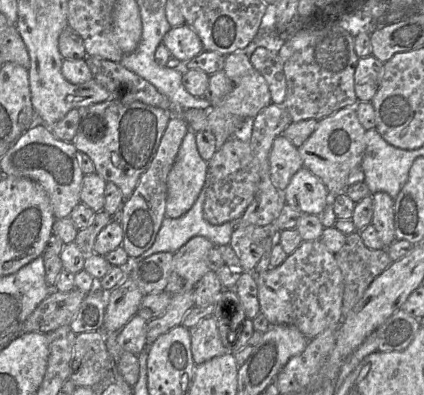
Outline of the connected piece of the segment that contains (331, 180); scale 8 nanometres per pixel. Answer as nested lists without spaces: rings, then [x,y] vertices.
[[[346,107],[318,121],[317,128],[298,147],[303,167],[311,171],[326,186],[330,196],[346,194],[346,181],[350,172],[361,167],[365,152],[365,132],[354,107]]]

